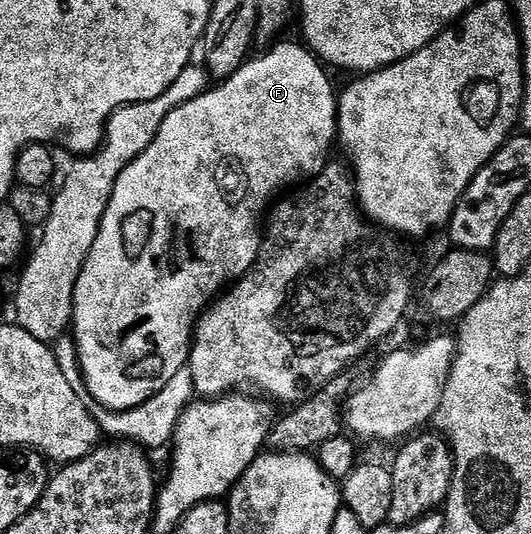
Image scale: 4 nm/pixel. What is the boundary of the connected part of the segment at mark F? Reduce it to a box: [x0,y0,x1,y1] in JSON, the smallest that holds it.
[73,43,337,412]

